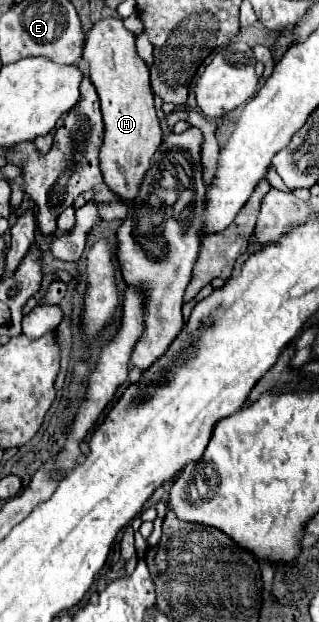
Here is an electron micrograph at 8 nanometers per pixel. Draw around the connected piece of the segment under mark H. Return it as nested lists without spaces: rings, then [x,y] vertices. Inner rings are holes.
[[[101,18],[85,34],[83,60],[89,64],[89,78],[101,98],[105,120],[105,144],[101,146],[101,172],[107,186],[121,198],[137,196],[139,184],[149,170],[151,158],[161,144],[161,126],[153,108],[149,68],[139,58],[135,34],[123,26],[121,18]]]

